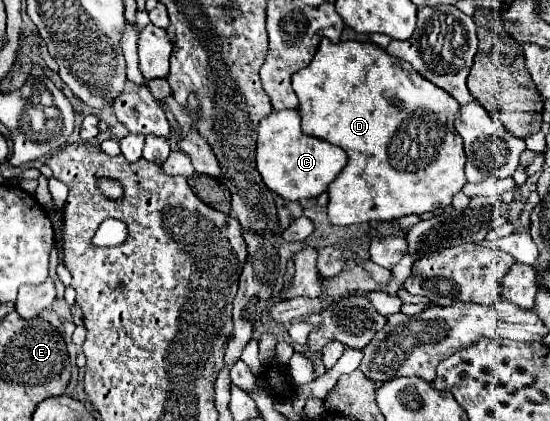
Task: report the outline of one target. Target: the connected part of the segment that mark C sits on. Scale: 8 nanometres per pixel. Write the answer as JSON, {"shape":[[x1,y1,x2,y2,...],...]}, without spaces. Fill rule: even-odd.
{"shape":[[297,110,271,112,261,120,257,134,257,170,265,186,285,200,317,198,327,192,329,184,347,164,347,154,341,148,301,132]]}

